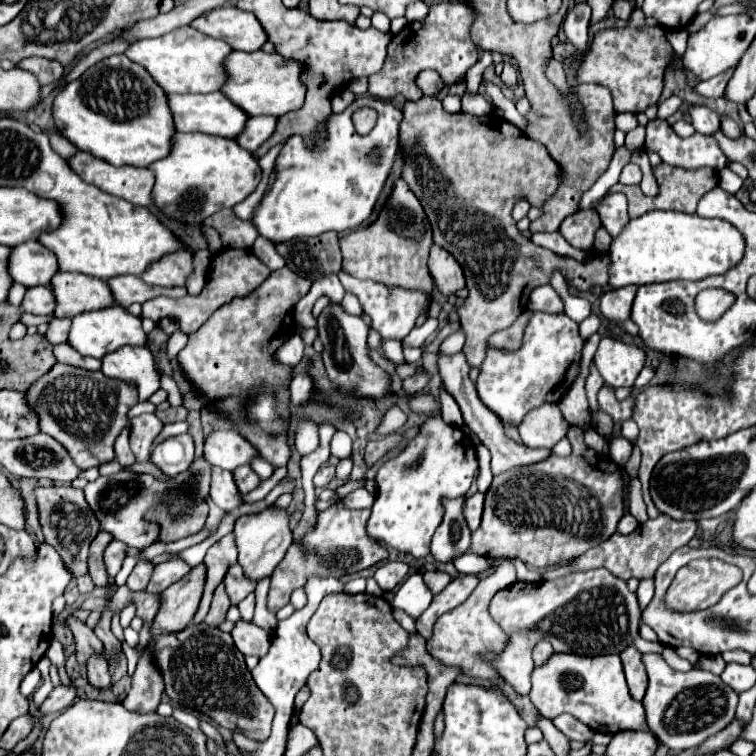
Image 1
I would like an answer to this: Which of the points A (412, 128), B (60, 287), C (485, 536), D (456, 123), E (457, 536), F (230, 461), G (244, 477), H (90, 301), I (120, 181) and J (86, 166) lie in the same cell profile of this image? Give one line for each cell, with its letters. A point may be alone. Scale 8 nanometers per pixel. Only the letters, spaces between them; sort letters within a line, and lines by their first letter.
A D
B H
C
E
F
G
I J

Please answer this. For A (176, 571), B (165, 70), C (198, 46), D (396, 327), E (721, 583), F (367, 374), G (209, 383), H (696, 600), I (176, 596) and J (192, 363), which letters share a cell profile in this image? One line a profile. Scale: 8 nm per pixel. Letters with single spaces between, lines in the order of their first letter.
A
B C
D
E H
F
G J
I

